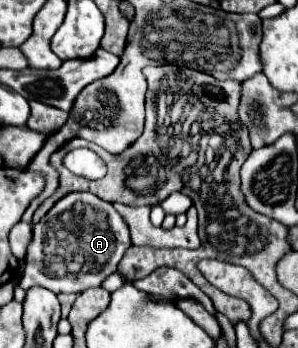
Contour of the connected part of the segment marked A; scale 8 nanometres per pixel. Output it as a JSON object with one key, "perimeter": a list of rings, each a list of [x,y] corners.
{"perimeter":[[[71,192],[61,198],[43,218],[33,224],[33,242],[27,248],[21,288],[47,288],[55,294],[97,288],[117,270],[123,252],[131,246],[129,228],[113,204],[91,192]]]}

